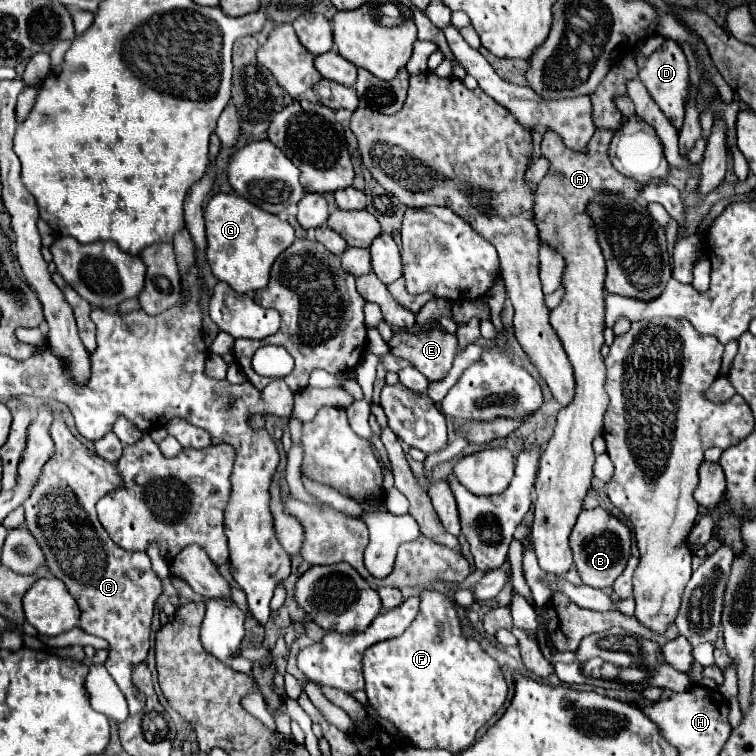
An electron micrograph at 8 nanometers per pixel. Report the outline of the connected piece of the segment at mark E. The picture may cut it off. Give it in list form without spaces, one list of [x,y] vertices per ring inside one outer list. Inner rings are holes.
[[[436,324],[418,332],[398,330],[388,342],[390,354],[408,360],[428,380],[442,380],[456,356],[456,334],[440,330]]]

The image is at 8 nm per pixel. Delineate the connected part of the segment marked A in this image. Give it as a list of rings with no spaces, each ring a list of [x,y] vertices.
[[[596,128],[586,152],[574,152],[562,144],[556,132],[546,132],[542,140],[542,156],[548,158],[550,170],[538,184],[534,192],[534,224],[538,228],[540,244],[556,248],[566,266],[562,274],[564,298],[550,312],[550,324],[556,330],[576,376],[576,396],[570,406],[562,408],[558,414],[558,424],[554,428],[552,440],[546,444],[540,456],[540,472],[536,478],[536,500],[534,500],[534,524],[532,542],[538,564],[544,572],[562,576],[572,568],[570,552],[570,532],[582,512],[582,500],[592,486],[594,450],[592,440],[602,434],[602,416],[608,408],[608,396],[604,390],[606,366],[600,354],[604,344],[604,278],[606,260],[598,244],[598,230],[588,214],[588,206],[594,202],[598,192],[622,194],[626,200],[636,200],[638,194],[648,184],[638,184],[628,176],[616,172],[608,158],[608,146],[614,132]]]

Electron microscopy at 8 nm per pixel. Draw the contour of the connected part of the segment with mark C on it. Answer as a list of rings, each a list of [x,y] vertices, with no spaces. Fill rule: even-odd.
[[[55,414],[49,434],[56,444],[56,454],[44,466],[42,480],[38,480],[26,504],[22,504],[26,510],[26,526],[42,546],[50,572],[66,584],[76,600],[80,608],[78,626],[86,634],[110,642],[110,656],[104,666],[124,692],[130,714],[138,714],[144,708],[144,696],[132,684],[130,672],[132,666],[144,662],[148,656],[154,602],[162,594],[162,582],[152,570],[146,552],[130,552],[116,546],[98,522],[96,502],[106,496],[106,492],[122,488],[116,464],[96,456],[96,464],[90,466],[90,454],[94,452],[72,436],[58,414]]]

